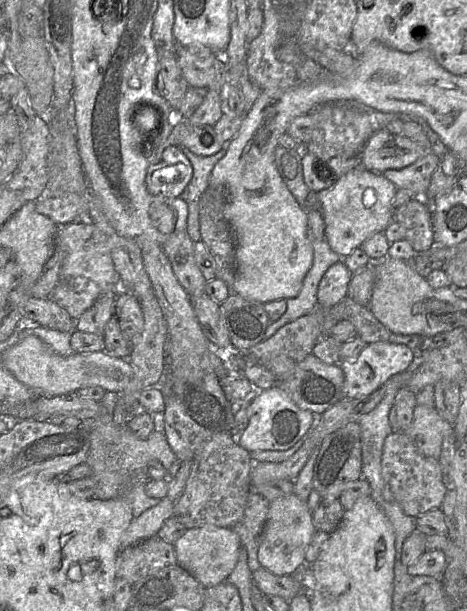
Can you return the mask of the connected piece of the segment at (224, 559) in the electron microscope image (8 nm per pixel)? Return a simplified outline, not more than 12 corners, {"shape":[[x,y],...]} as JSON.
{"shape":[[232,528],[187,529],[177,564],[204,587],[225,582],[241,549]]}

